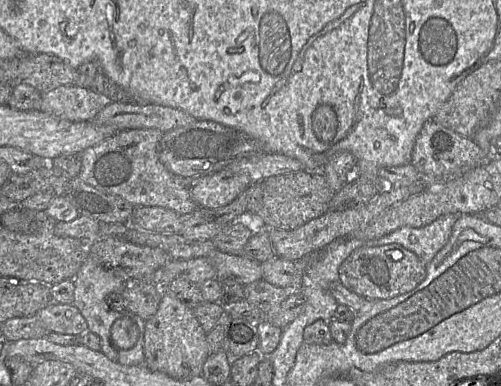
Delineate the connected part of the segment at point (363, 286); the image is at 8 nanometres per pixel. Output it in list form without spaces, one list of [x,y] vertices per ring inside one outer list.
[[[398,244],[364,245],[353,251],[339,267],[340,282],[370,301],[389,300],[414,290],[425,277],[425,266],[411,251]]]

